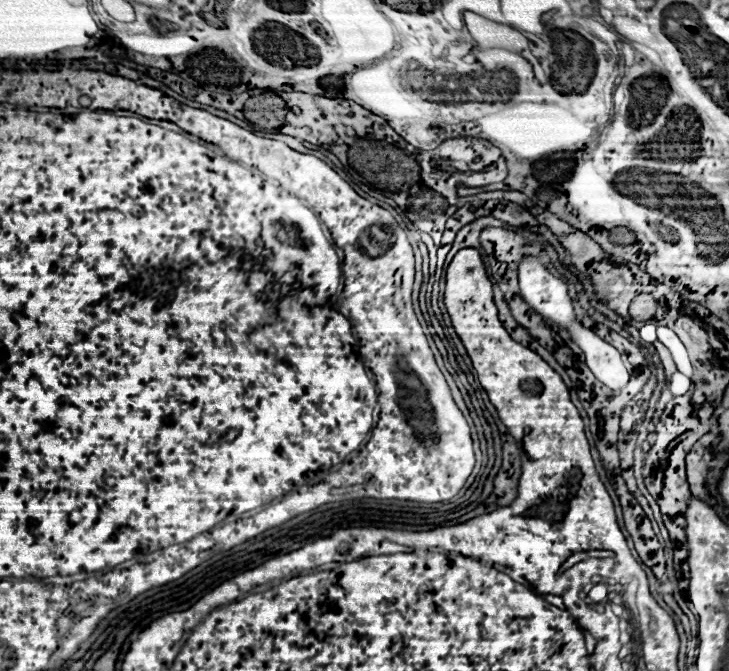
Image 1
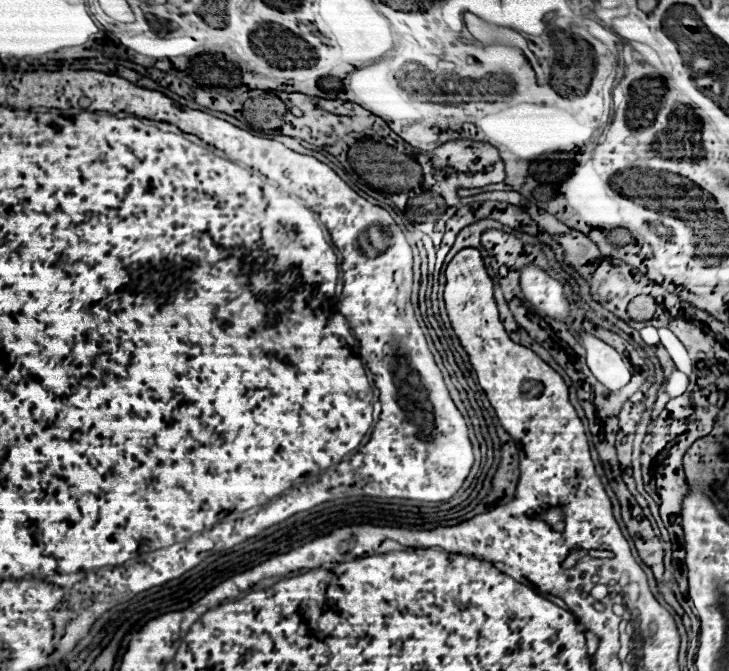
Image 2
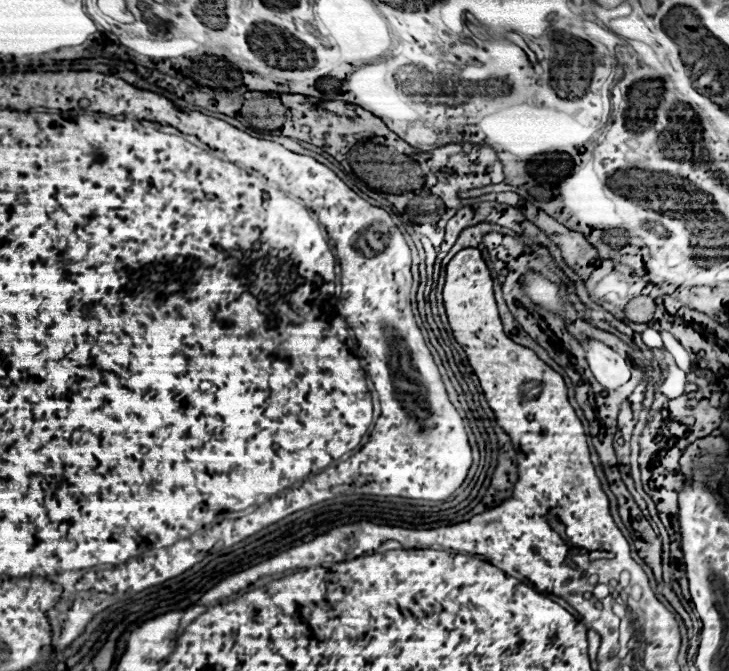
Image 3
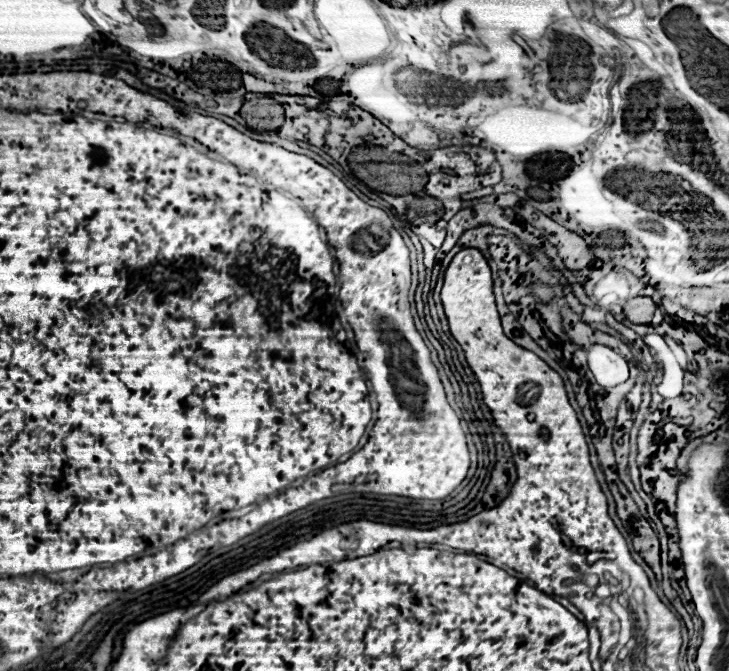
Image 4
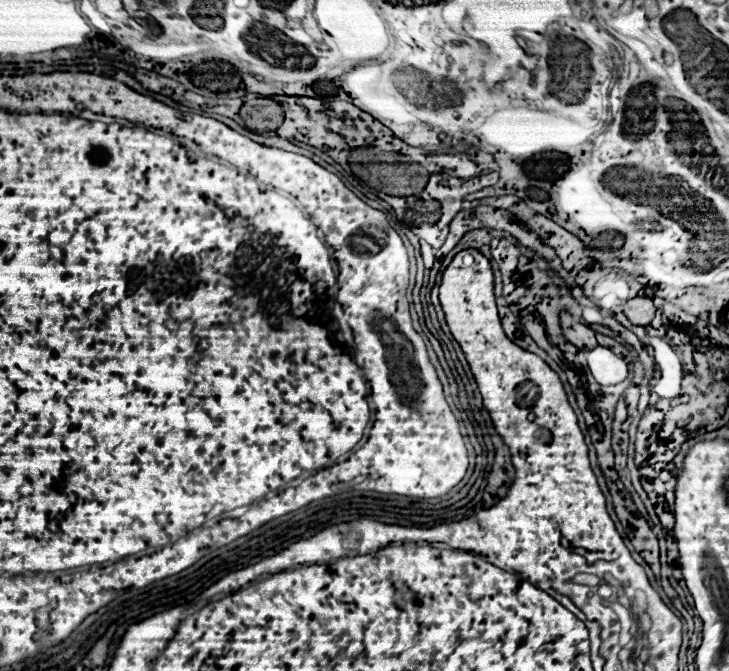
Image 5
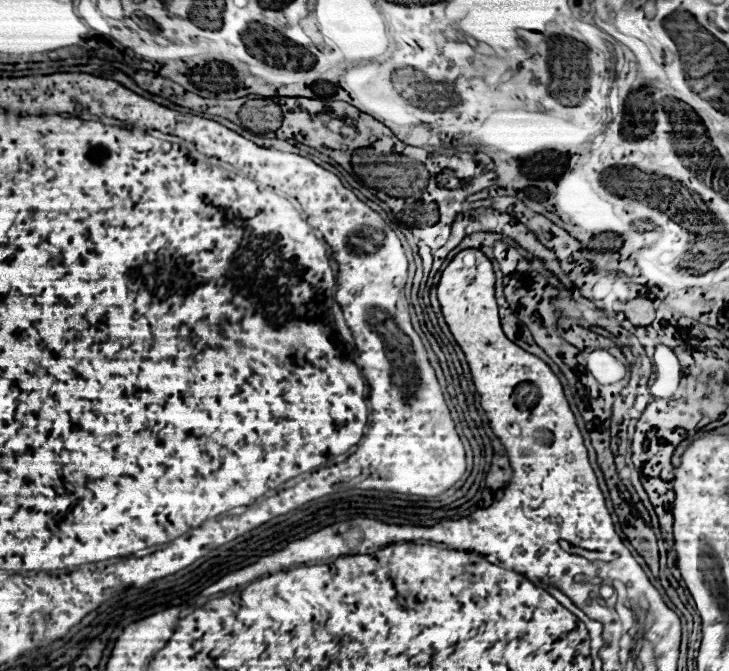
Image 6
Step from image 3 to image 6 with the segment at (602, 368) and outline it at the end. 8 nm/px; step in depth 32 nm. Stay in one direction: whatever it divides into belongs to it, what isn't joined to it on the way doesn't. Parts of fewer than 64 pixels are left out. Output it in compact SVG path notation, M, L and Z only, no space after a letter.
M594 350L588 356L588 370L600 384L614 384L624 378L626 366L620 364L612 354L606 350Z

